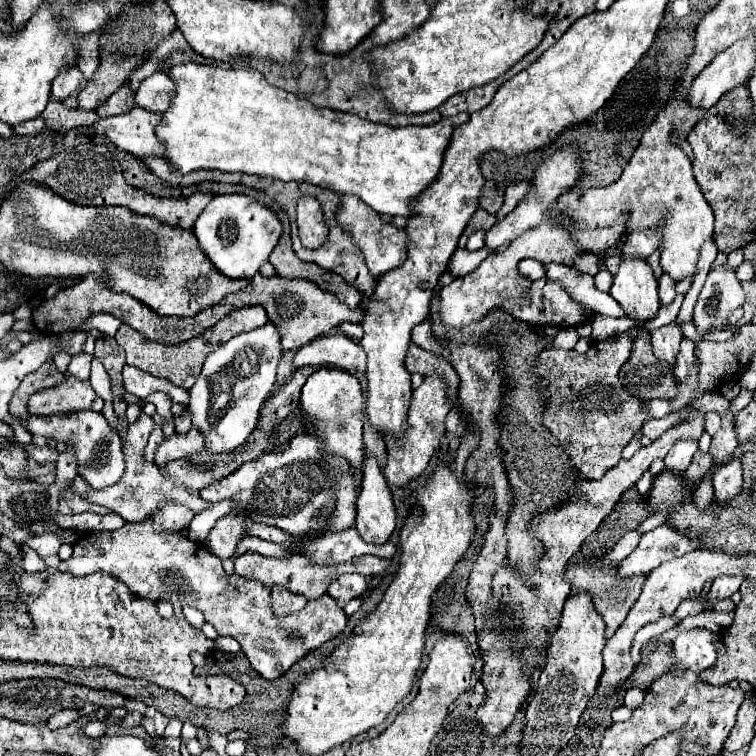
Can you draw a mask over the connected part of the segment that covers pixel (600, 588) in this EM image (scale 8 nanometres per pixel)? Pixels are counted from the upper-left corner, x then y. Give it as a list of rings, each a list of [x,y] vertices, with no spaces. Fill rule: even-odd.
[[[572,564],[566,570],[566,578],[572,584],[572,594],[574,590],[592,590],[594,594],[594,606],[598,608],[598,614],[602,614],[604,622],[606,622],[606,636],[610,638],[626,620],[630,608],[634,606],[634,602],[638,600],[642,586],[646,582],[646,576],[634,576],[634,578],[620,578],[618,576],[618,564],[594,564],[594,566],[580,566],[580,564]]]

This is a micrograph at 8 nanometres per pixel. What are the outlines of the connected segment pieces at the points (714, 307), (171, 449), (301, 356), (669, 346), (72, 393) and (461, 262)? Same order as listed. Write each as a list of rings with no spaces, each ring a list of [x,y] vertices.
[[[716,266],[710,270],[706,284],[694,306],[694,324],[698,328],[726,326],[730,310],[742,306],[744,290],[736,278],[736,270]]]
[[[194,428],[184,436],[172,434],[166,442],[162,442],[158,446],[158,450],[154,454],[154,464],[156,466],[166,466],[172,460],[198,454],[202,448],[204,448],[202,434],[198,434],[198,430],[194,430]]]
[[[330,334],[312,340],[296,352],[292,366],[302,368],[308,364],[336,364],[342,370],[354,374],[364,372],[366,354],[362,346],[352,342],[346,334]]]
[[[676,322],[668,324],[668,326],[662,326],[658,330],[652,330],[650,332],[652,336],[652,350],[654,350],[654,356],[662,362],[668,362],[670,366],[674,366],[674,358],[678,354],[678,344],[682,340],[682,332],[678,328]]]
[[[68,376],[62,384],[32,394],[28,402],[28,412],[34,416],[82,412],[82,410],[90,410],[94,396],[96,394],[90,382],[82,382],[76,380],[74,376]]]
[[[486,246],[480,248],[478,252],[468,252],[468,250],[456,250],[452,260],[448,262],[448,272],[452,272],[454,276],[466,276],[472,270],[476,270],[480,266],[482,260],[488,258],[492,250],[488,250]]]

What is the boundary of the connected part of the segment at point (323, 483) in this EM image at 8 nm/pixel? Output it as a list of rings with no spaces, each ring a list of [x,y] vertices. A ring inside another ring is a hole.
[[[302,434],[294,436],[284,452],[270,452],[258,460],[242,464],[234,474],[230,474],[230,478],[222,478],[222,482],[200,490],[200,496],[208,502],[236,500],[256,522],[276,526],[290,536],[302,536],[314,530],[312,518],[330,498],[336,498],[330,530],[346,530],[354,526],[358,484],[360,474],[350,474],[350,466],[346,466],[342,458],[326,458],[322,454],[322,446],[318,446],[318,440],[314,436]]]

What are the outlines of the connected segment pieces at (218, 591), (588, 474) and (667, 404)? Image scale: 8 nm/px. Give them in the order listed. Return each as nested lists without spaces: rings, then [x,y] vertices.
[[[164,502],[148,520],[126,522],[120,530],[112,532],[88,532],[78,538],[74,554],[70,560],[60,562],[58,570],[74,576],[86,576],[98,570],[112,572],[118,580],[124,580],[134,594],[144,598],[150,596],[152,602],[168,600],[174,608],[190,604],[202,610],[206,622],[216,628],[218,636],[234,636],[242,644],[242,652],[252,668],[268,680],[276,680],[304,654],[336,638],[344,630],[344,610],[328,594],[308,600],[308,606],[296,614],[276,616],[272,612],[272,586],[236,574],[224,578],[218,558],[202,550],[202,544],[184,538],[178,528],[167,525],[174,518],[187,525],[194,515],[180,502]]]
[[[620,332],[608,340],[592,342],[584,354],[552,348],[542,350],[538,356],[538,374],[542,376],[542,390],[548,402],[544,424],[564,446],[582,478],[602,478],[620,462],[622,450],[628,446],[632,436],[652,420],[644,400],[626,394],[618,378],[622,364],[630,358],[632,346],[634,338],[628,332]]]
[[[648,400],[646,406],[654,414],[654,418],[662,418],[662,416],[672,412],[672,402],[670,400]]]

